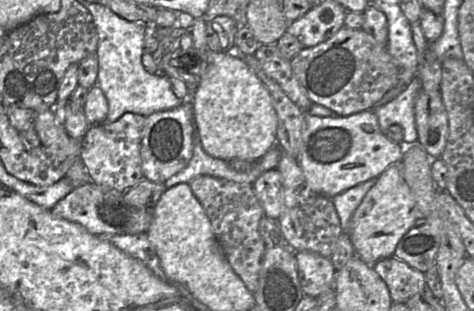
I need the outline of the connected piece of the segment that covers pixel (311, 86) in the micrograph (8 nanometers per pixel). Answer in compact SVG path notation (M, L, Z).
M343 27L326 41L314 47L303 48L291 59L291 67L294 76L306 90L309 99L340 116L373 109L388 90L401 84L401 72L388 52L387 46L379 44L363 29Z

